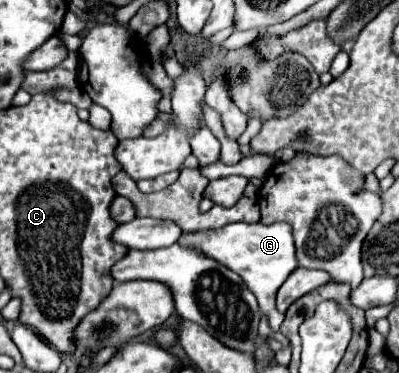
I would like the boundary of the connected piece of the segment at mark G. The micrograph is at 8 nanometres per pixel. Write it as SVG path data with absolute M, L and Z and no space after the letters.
M230 223L220 229L206 229L206 231L188 231L182 233L178 245L188 249L196 249L198 253L226 265L234 273L242 277L246 287L258 299L258 305L264 315L268 315L272 331L278 331L284 315L274 309L274 293L282 281L298 267L294 255L294 241L290 233L290 225L276 223L276 225L262 225L262 223Z

